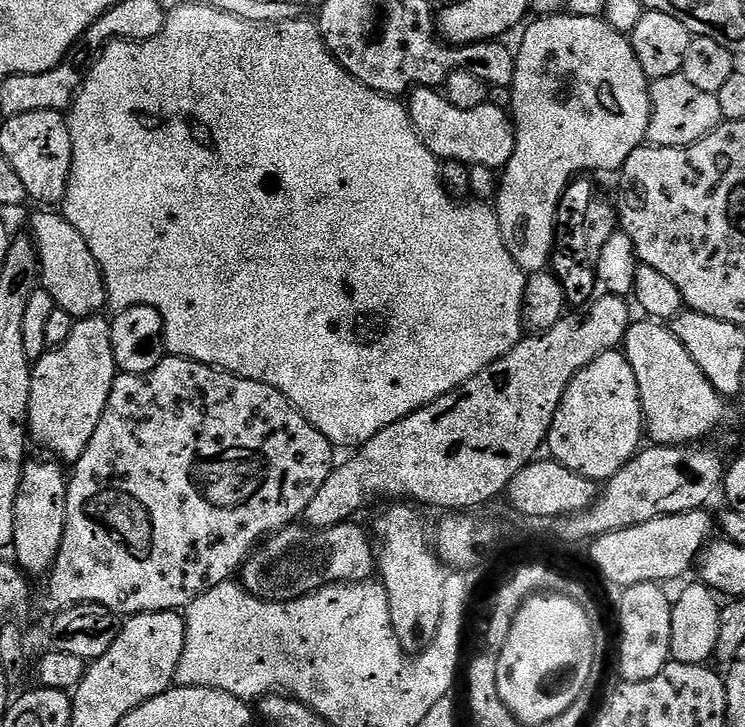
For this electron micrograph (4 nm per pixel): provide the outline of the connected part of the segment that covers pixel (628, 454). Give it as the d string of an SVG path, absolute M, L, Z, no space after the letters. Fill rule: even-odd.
M623 351L603 352L566 386L566 394L548 431L546 452L566 470L607 482L640 451L646 436L638 378Z

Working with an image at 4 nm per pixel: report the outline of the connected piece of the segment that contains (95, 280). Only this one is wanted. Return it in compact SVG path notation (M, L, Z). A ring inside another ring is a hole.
M36 210L32 216L31 235L40 254L39 283L48 291L50 298L66 314L77 318L103 313L108 304L108 291L104 285L104 275L86 246L86 238L70 226L70 222L56 210Z

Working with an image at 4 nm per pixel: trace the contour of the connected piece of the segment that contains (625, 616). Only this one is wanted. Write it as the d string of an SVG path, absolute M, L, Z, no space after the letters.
M659 583L635 584L620 595L620 677L623 682L646 682L670 662L670 622L673 601Z

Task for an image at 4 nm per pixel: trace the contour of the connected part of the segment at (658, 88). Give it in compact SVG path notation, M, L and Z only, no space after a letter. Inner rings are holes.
M677 74L670 78L658 78L651 81L652 113L650 114L650 126L648 127L647 143L654 148L685 148L694 142L698 142L706 134L710 134L722 122L718 110L718 98L715 92L703 92L698 86L686 82L683 74Z

